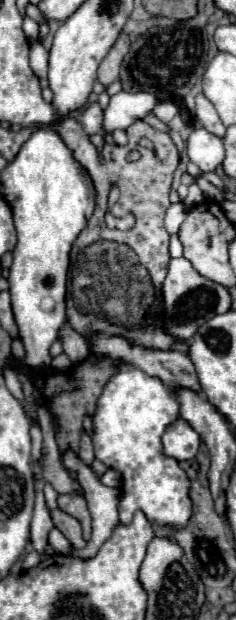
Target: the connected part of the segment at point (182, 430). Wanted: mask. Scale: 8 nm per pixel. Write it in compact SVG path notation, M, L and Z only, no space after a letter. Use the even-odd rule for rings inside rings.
M182 418L172 422L162 434L162 452L178 462L192 460L200 448L198 432Z

